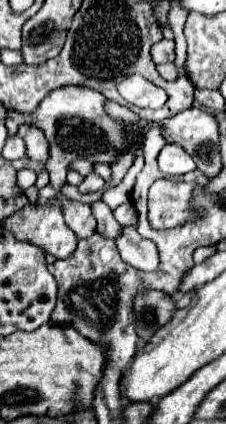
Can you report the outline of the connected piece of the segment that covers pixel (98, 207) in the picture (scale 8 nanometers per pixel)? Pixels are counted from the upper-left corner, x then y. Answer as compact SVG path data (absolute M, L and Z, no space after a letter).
M95 201L91 203L95 219L97 219L97 233L107 237L107 239L117 239L121 235L121 225L115 221L111 209L103 203L103 201Z

